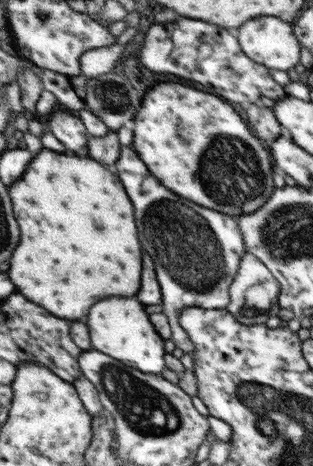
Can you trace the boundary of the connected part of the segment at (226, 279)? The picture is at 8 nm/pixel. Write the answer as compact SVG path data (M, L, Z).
M122 147L114 167L120 175L120 183L124 183L124 191L132 195L132 207L136 207L140 243L144 243L144 251L150 255L156 269L162 293L162 305L158 305L158 309L162 309L168 319L170 340L183 353L190 353L195 346L178 323L180 308L225 309L231 299L229 286L238 273L240 259L246 254L242 232L232 217L198 207L190 201L184 203L184 199L164 189L152 179L132 149Z

